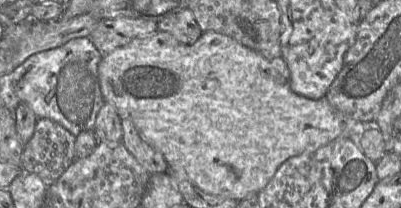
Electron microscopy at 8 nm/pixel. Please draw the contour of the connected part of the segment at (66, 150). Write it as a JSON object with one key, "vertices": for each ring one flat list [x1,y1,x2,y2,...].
{"vertices":[[37,119,33,136,23,146,22,172,38,175,49,187,75,160,75,142,76,137,60,124]]}

